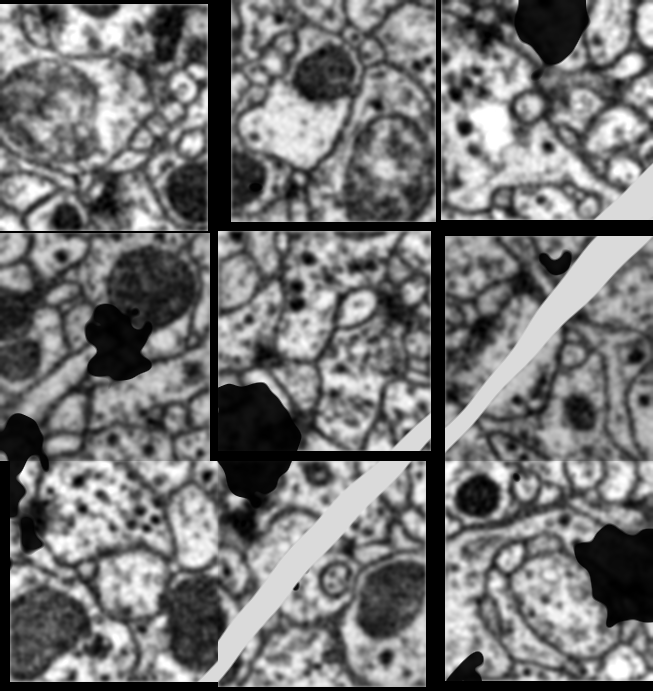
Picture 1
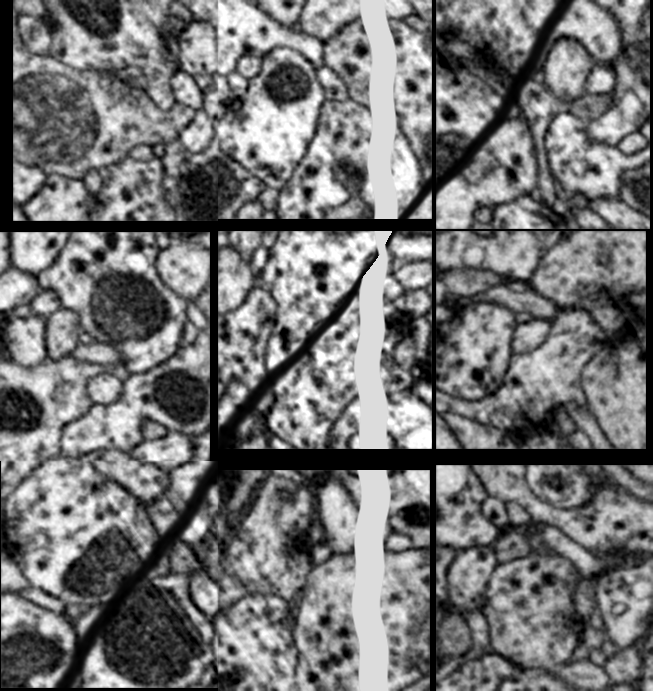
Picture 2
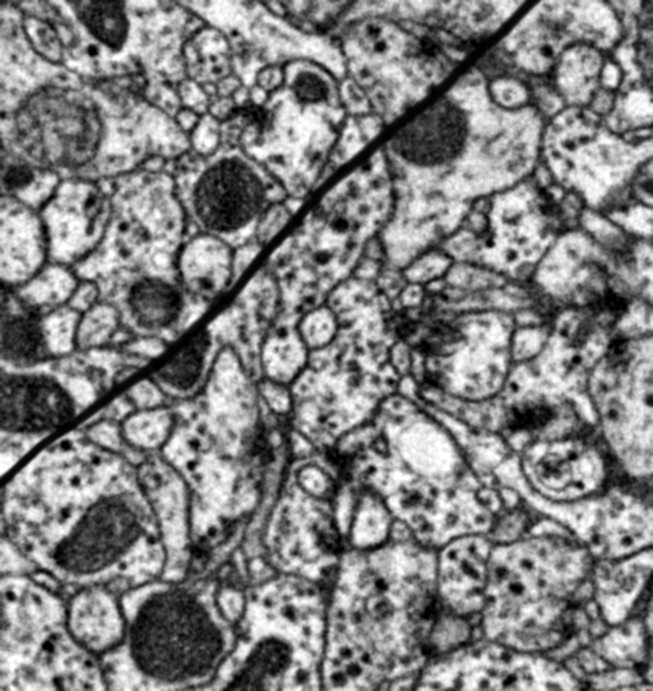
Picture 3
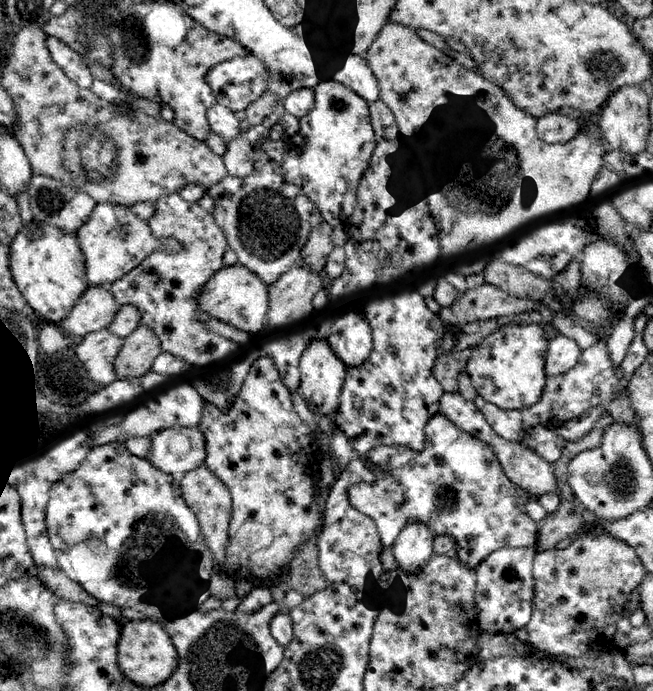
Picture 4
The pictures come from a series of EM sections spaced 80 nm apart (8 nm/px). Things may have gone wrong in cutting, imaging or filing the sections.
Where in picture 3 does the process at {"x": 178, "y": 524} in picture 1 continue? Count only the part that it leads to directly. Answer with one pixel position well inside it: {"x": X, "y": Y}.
{"x": 170, "y": 500}

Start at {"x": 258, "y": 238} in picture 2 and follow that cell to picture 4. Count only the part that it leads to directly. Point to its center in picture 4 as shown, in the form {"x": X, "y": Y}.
{"x": 316, "y": 255}

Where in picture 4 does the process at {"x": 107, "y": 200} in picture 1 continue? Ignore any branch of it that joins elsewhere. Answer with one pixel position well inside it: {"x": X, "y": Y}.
{"x": 166, "y": 288}

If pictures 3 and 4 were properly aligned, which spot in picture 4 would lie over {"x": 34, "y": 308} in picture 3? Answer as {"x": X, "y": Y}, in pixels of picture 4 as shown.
{"x": 70, "y": 339}

